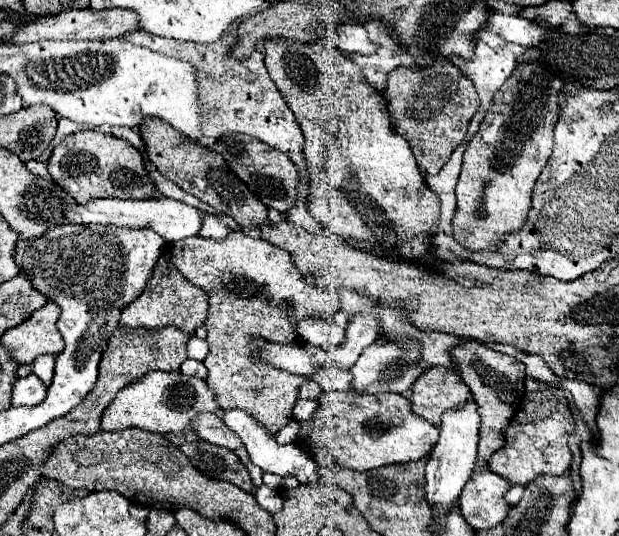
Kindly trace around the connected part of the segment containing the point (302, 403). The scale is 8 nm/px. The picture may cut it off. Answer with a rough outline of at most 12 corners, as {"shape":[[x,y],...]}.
{"shape":[[296,399],[292,417],[296,421],[312,419],[318,401]]}

